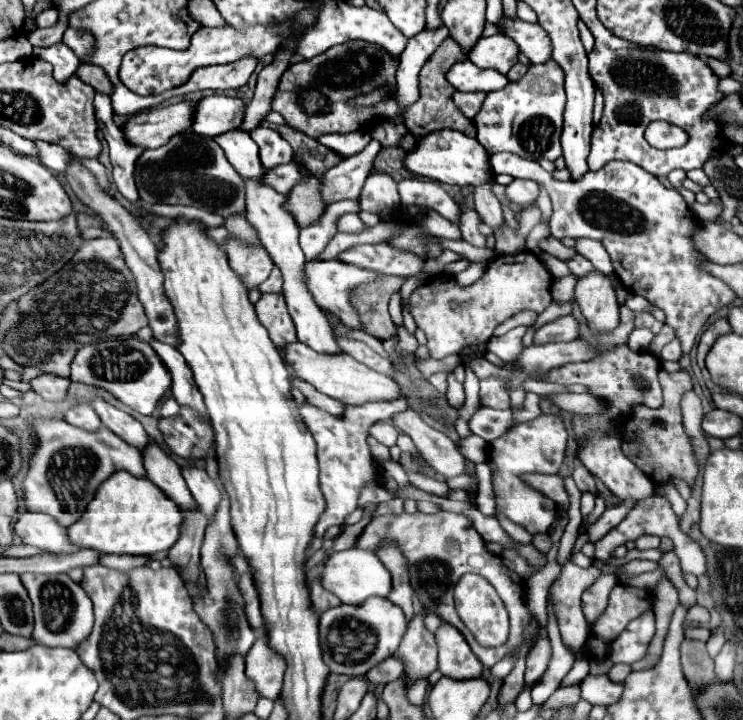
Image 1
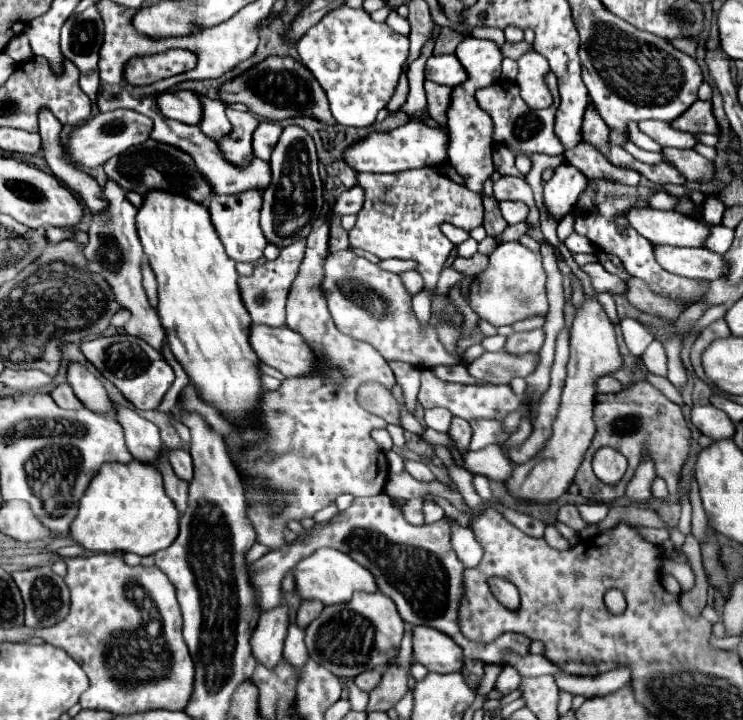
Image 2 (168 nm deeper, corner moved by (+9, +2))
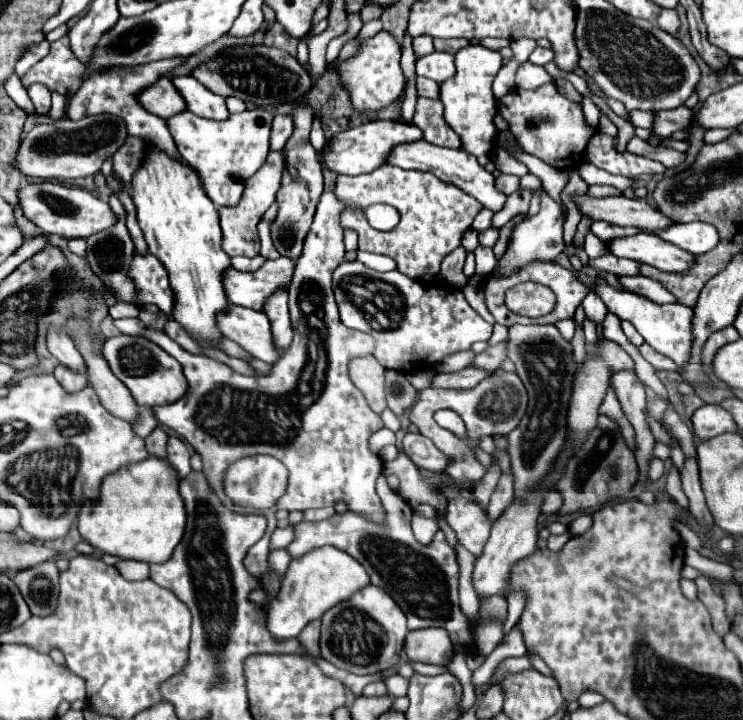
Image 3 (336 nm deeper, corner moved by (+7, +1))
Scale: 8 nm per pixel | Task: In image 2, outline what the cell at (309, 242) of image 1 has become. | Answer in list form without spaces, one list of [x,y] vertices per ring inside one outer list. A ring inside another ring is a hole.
[[[305,240],[291,244],[281,250],[279,258],[273,262],[257,264],[251,276],[239,276],[239,292],[241,300],[251,316],[253,322],[259,324],[271,324],[271,326],[283,326],[285,324],[285,300],[287,292],[291,288],[291,282],[295,280],[295,272],[299,270],[299,264],[303,262],[303,244]]]

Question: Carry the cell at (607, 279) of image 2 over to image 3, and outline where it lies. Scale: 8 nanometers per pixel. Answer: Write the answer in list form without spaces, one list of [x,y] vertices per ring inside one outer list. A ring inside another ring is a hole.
[[[643,275],[637,277],[617,277],[623,289],[631,289],[631,293],[637,293],[641,297],[649,297],[657,303],[675,303],[675,297],[657,281],[651,281]]]

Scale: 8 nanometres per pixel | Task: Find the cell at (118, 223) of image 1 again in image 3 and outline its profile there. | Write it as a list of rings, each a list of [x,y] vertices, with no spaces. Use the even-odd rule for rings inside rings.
[[[31,85],[29,87],[29,97],[35,105],[35,113],[37,115],[47,115],[51,109],[51,93],[47,87],[43,85]]]

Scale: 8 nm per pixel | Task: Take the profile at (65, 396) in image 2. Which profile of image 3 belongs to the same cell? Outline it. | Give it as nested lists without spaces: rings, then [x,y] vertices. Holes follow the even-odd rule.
[[[59,365],[59,367],[55,369],[55,379],[59,381],[59,385],[61,385],[67,393],[77,393],[77,391],[81,391],[81,389],[87,385],[87,379],[85,379],[83,375],[73,373],[73,371],[69,371],[69,369],[63,367],[63,365]]]

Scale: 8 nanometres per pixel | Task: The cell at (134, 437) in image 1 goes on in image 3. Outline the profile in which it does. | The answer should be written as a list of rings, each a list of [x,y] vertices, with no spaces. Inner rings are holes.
[[[49,331],[47,349],[51,351],[53,357],[57,357],[61,365],[65,365],[67,369],[73,369],[75,373],[85,375],[85,361],[81,361],[81,353],[77,353],[77,347],[65,333]]]

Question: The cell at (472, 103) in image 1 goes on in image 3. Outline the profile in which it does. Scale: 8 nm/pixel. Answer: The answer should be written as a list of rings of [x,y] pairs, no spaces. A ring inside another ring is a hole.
[[[417,77],[417,93],[429,99],[439,99],[439,83],[425,77]]]

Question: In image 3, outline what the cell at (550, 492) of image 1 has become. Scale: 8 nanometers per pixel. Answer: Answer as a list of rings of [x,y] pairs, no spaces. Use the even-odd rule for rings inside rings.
[[[407,433],[403,439],[403,451],[417,467],[433,473],[445,473],[445,469],[451,465],[451,459],[421,433]]]

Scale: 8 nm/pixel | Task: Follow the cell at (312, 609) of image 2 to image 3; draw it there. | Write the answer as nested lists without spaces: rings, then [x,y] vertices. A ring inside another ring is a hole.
[[[319,619],[311,621],[299,635],[301,645],[305,647],[307,653],[311,655],[319,655]]]

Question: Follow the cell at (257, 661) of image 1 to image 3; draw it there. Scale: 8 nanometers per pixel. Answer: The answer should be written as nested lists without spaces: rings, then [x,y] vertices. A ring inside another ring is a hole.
[[[337,547],[313,549],[289,563],[289,569],[281,581],[281,589],[267,609],[267,629],[275,641],[293,639],[309,621],[321,619],[327,609],[347,601],[365,585],[369,585],[369,575],[351,555],[339,551]]]

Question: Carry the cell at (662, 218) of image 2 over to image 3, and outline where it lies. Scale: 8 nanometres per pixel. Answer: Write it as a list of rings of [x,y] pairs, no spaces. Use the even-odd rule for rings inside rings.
[[[583,195],[579,197],[579,207],[583,215],[593,219],[603,219],[621,227],[637,227],[641,231],[665,231],[675,225],[643,199],[629,199],[625,195],[603,199],[589,199]]]

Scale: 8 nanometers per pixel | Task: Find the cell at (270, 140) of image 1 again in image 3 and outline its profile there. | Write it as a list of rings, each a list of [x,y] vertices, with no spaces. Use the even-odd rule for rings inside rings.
[[[275,115],[273,117],[273,125],[271,125],[271,151],[273,149],[283,149],[283,145],[285,145],[285,141],[289,139],[289,135],[291,135],[291,131],[293,131],[293,119],[291,119],[291,115]]]

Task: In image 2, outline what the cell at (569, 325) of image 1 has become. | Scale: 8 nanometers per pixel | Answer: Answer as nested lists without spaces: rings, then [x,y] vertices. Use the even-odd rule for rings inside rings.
[[[531,330],[531,332],[519,332],[519,334],[511,334],[507,336],[507,342],[503,346],[505,352],[509,354],[527,354],[527,352],[539,352],[539,348],[543,346],[543,330]]]

